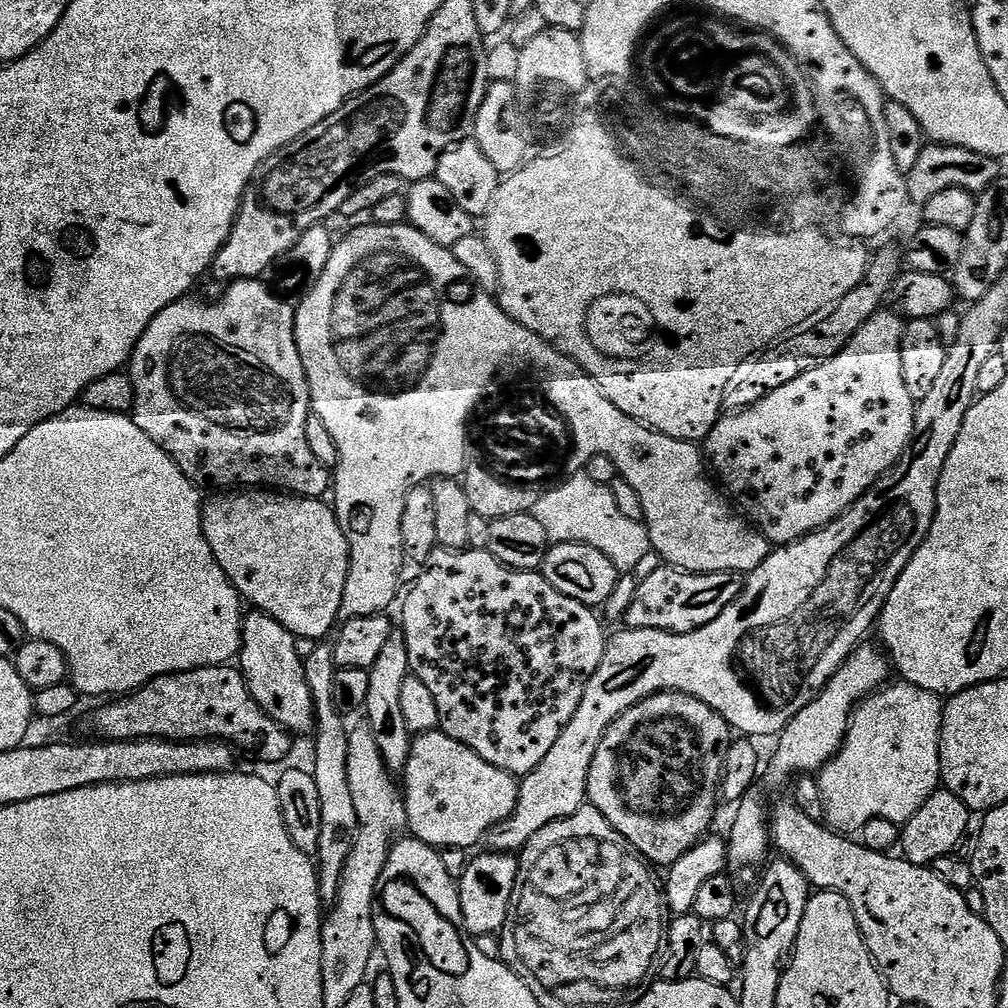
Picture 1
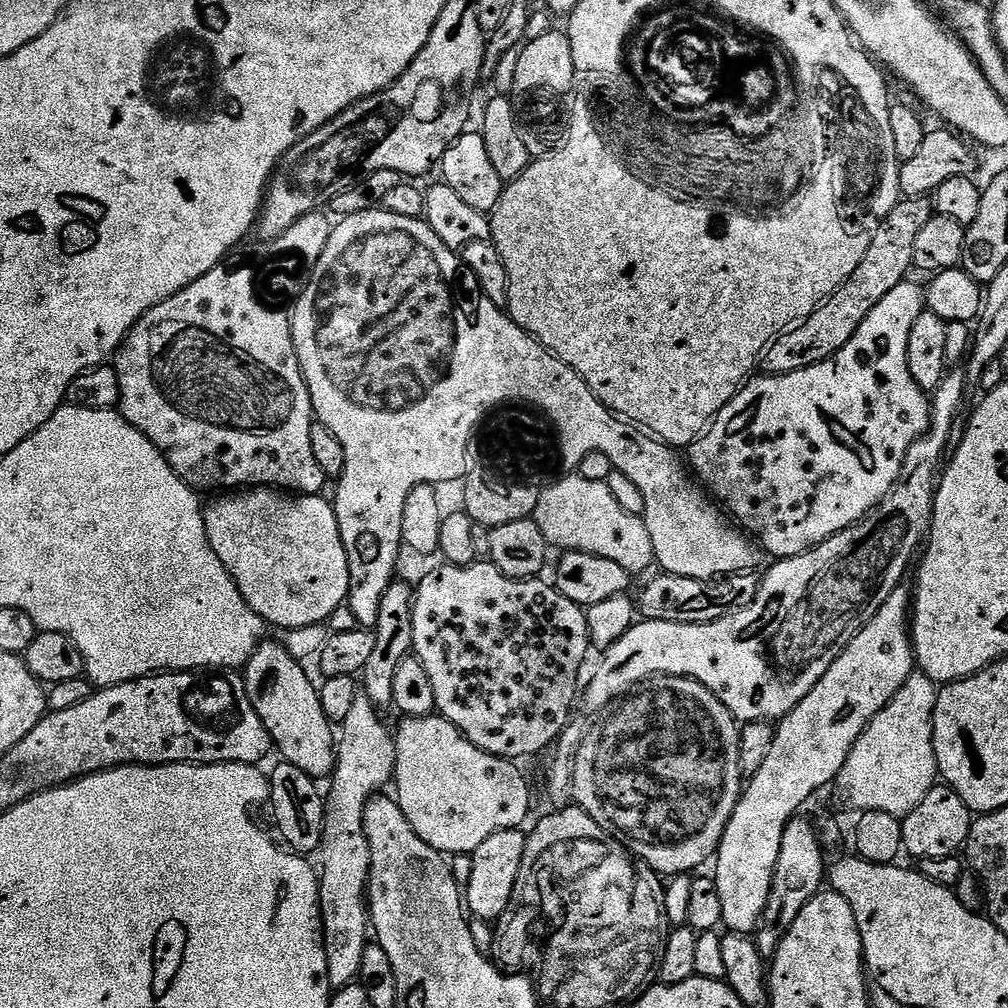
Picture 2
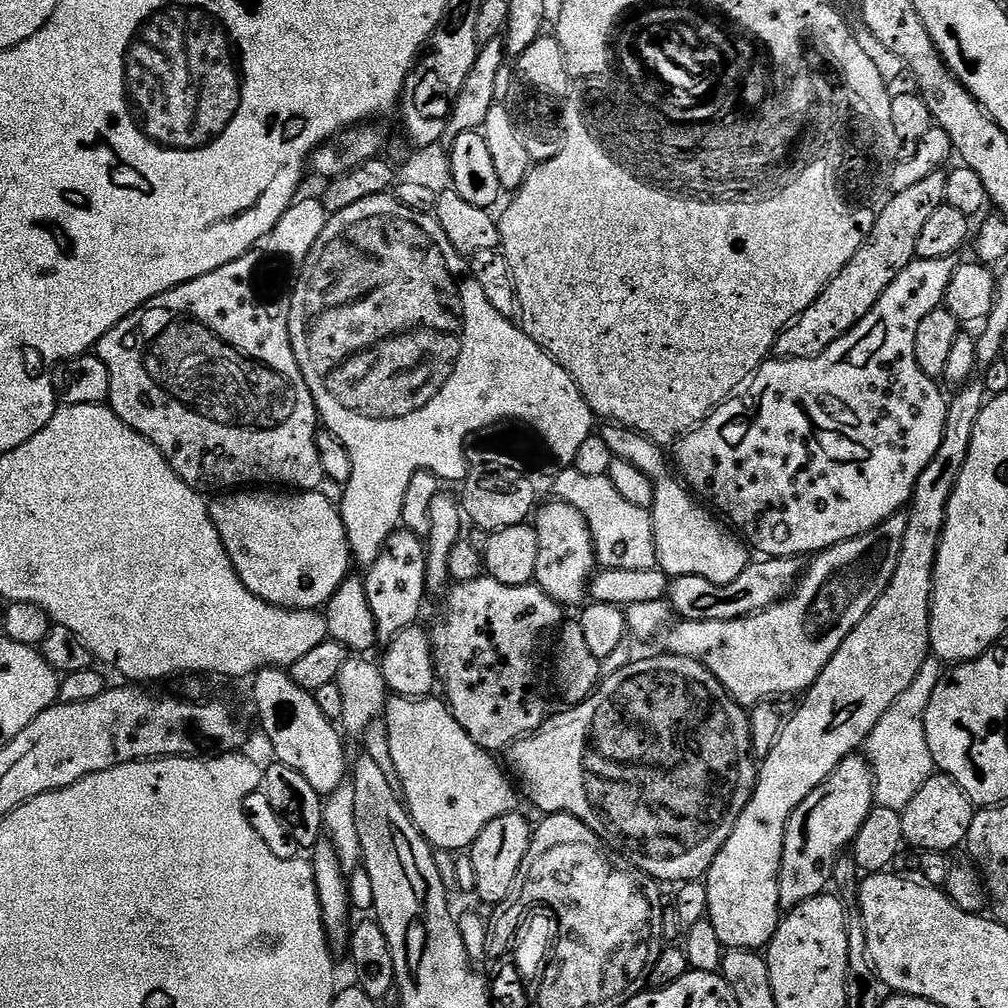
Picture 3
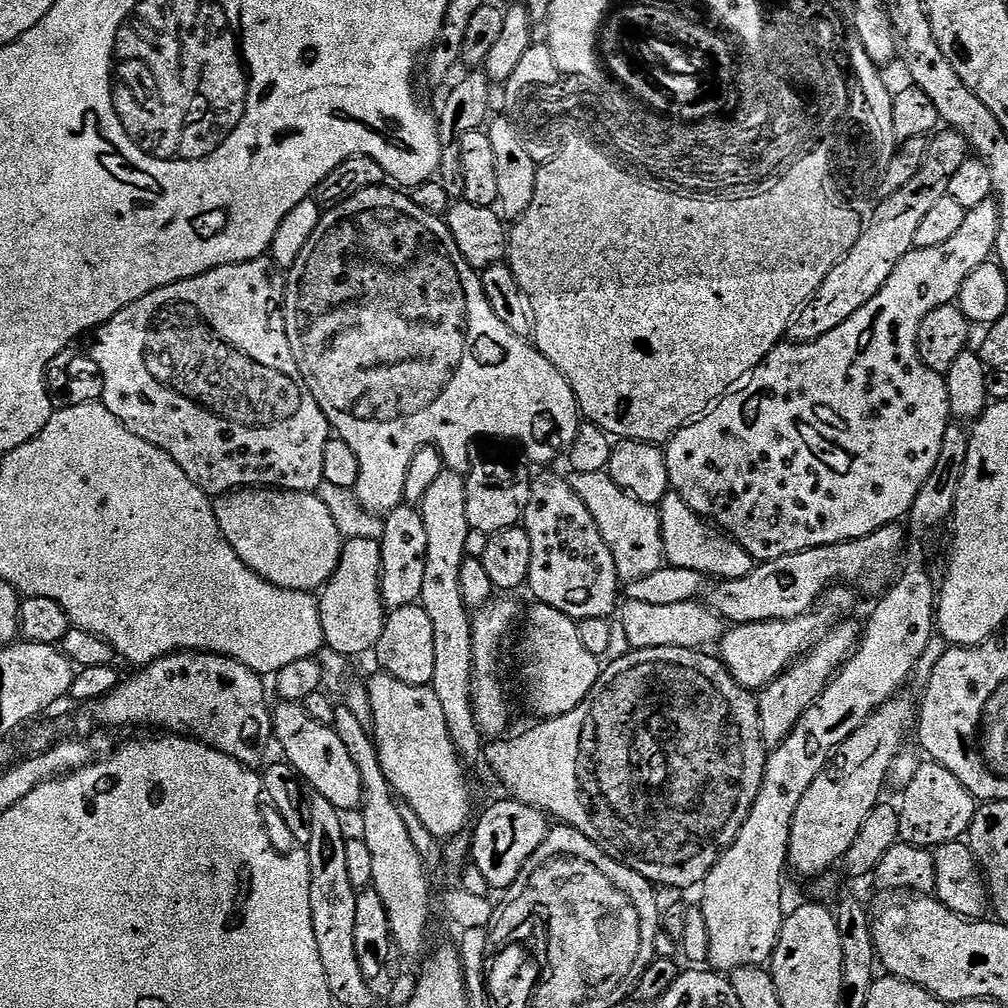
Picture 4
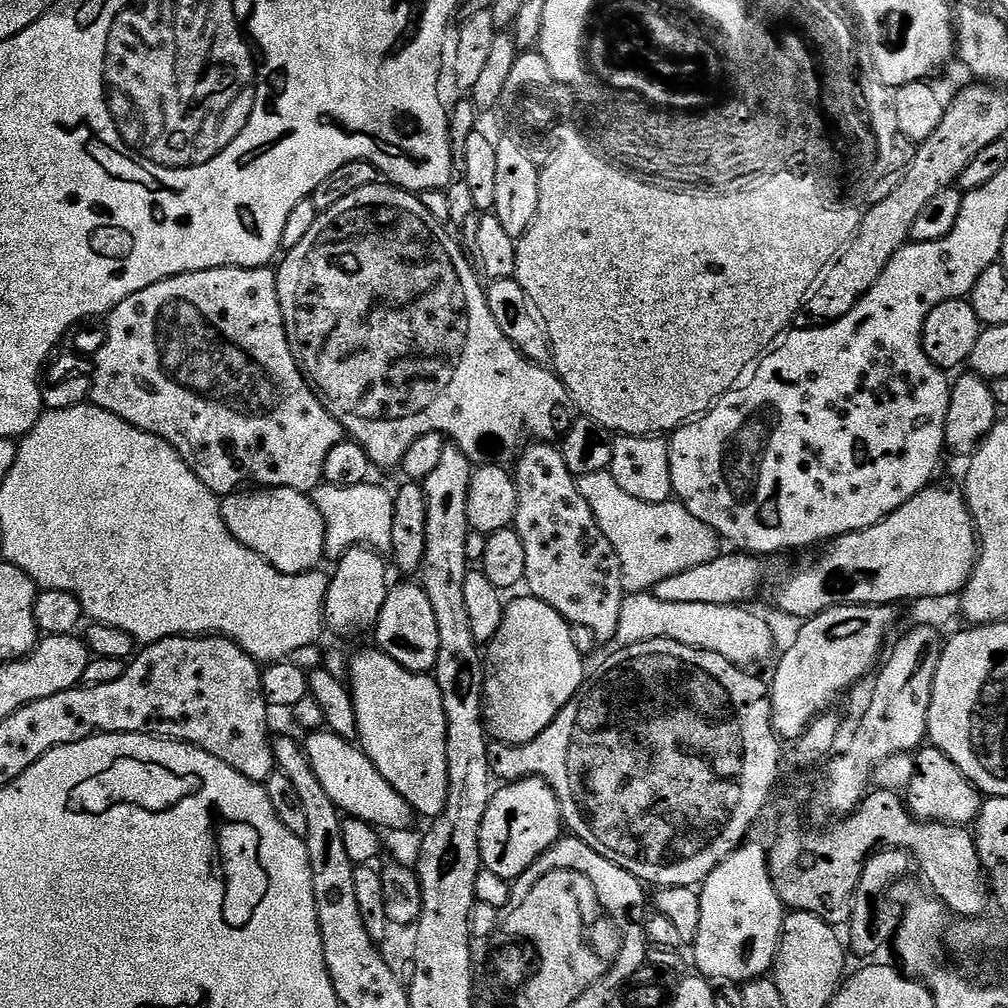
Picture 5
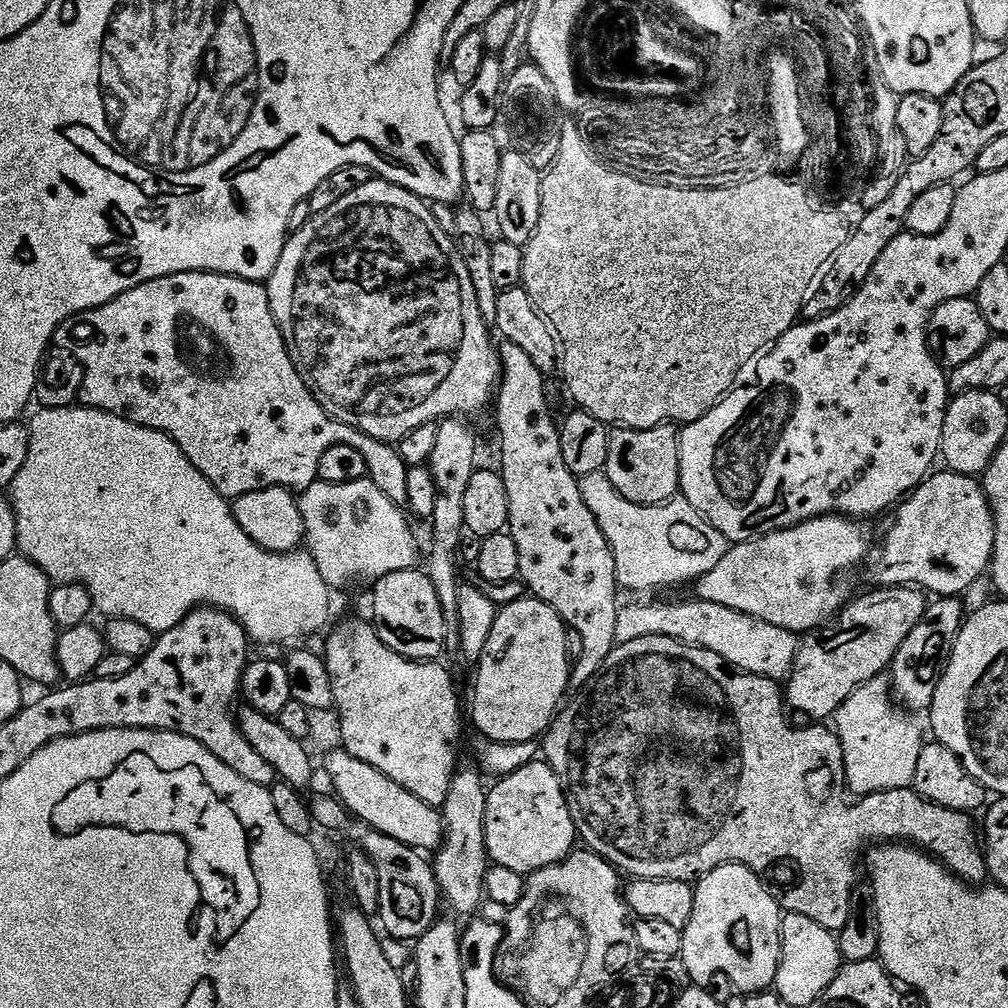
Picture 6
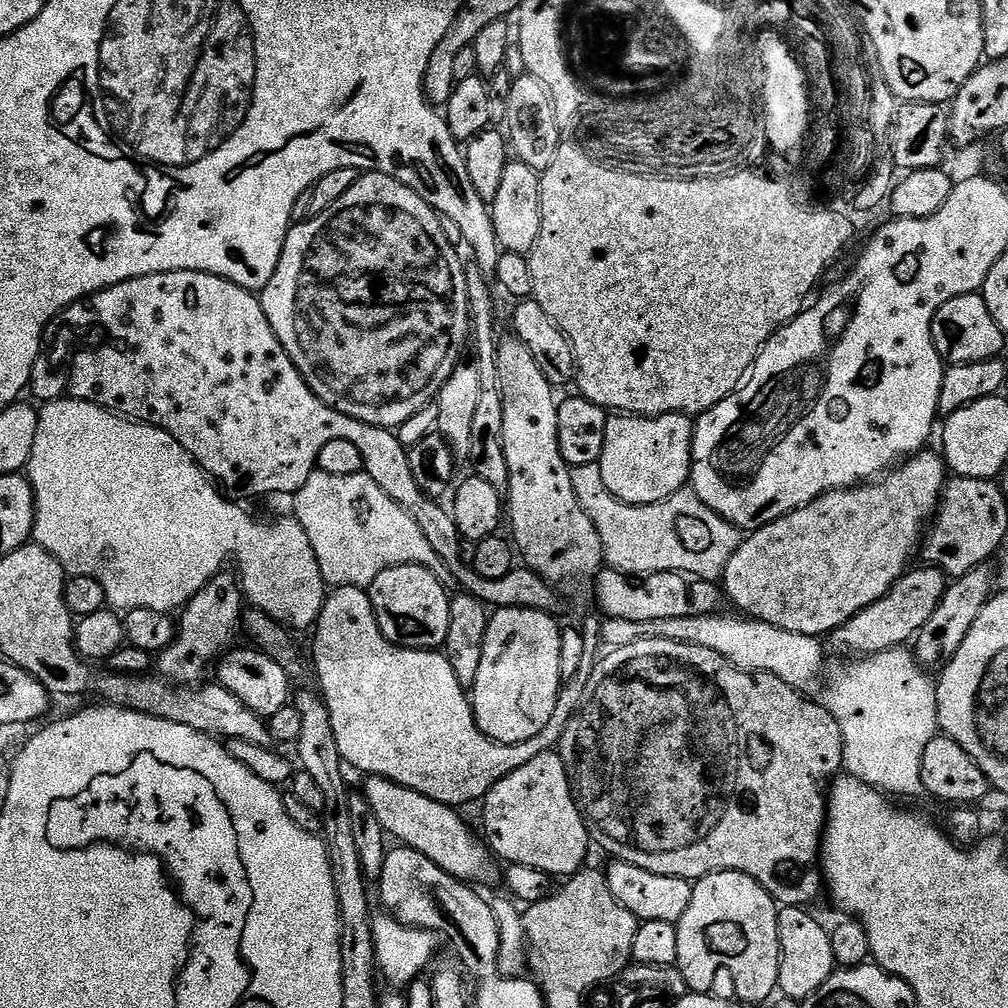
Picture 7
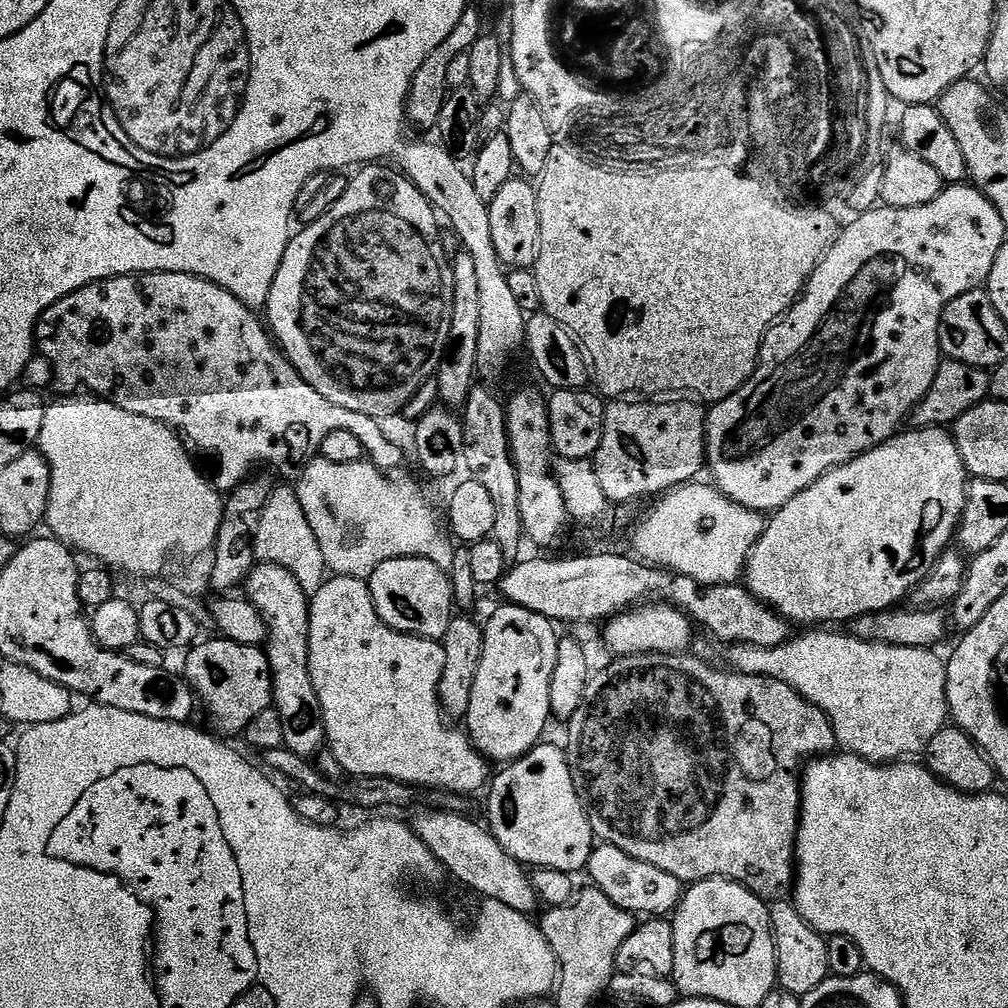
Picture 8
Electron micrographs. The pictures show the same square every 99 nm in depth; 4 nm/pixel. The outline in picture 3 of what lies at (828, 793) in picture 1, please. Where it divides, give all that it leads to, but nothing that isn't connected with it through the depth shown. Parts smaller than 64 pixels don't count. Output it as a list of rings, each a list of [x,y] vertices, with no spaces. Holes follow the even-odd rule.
[[[930,658],[925,662],[922,670],[918,670],[918,678],[914,678],[914,682],[910,682],[910,686],[902,690],[894,706],[890,706],[890,710],[882,714],[878,726],[874,726],[874,730],[864,742],[863,751],[866,753],[868,763],[872,766],[872,778],[876,782],[876,804],[881,808],[889,808],[898,813],[903,812],[910,798],[914,798],[914,794],[918,794],[918,790],[922,790],[922,786],[926,786],[926,782],[934,775],[930,746],[926,742],[926,706],[930,706],[930,698],[938,686],[941,675],[941,661]]]

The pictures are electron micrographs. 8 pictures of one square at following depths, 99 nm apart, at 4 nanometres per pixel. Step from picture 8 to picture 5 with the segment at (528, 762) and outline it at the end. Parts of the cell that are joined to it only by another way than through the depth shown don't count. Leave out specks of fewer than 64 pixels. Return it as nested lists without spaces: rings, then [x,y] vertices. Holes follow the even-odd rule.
[[[529,777],[505,783],[493,791],[490,806],[486,806],[486,818],[482,818],[481,865],[493,874],[498,874],[498,878],[514,882],[539,856],[556,845],[564,827],[560,800],[544,780]]]

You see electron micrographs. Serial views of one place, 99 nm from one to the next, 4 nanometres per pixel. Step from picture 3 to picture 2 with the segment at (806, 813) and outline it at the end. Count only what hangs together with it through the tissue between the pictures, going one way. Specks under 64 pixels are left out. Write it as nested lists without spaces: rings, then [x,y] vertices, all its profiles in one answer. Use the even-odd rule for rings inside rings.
[[[794,818],[784,827],[782,850],[778,854],[778,866],[774,874],[770,898],[760,919],[760,926],[754,933],[756,944],[766,958],[776,953],[776,948],[782,942],[786,930],[790,930],[790,926],[794,926],[794,918],[802,914],[802,906],[806,906],[806,902],[810,902],[810,898],[814,898],[816,893],[821,891],[823,884],[820,883],[823,880],[825,883],[826,880],[825,849],[817,836],[817,830],[811,819],[800,819]]]

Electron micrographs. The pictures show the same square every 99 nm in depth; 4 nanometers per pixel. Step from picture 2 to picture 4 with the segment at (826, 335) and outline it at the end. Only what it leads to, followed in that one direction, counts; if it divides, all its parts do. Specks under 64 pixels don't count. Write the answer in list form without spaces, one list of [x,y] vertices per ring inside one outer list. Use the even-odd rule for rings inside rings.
[[[940,130],[929,139],[928,149],[922,158],[922,166],[918,166],[918,174],[914,174],[914,178],[910,178],[910,182],[906,182],[906,186],[902,186],[902,190],[894,190],[894,194],[890,194],[890,198],[877,203],[871,218],[863,225],[858,242],[854,242],[854,246],[838,261],[834,270],[830,270],[830,274],[826,274],[822,286],[818,286],[816,295],[793,319],[792,325],[788,327],[786,333],[787,339],[791,343],[813,344],[815,340],[822,338],[822,334],[830,334],[830,330],[838,330],[838,326],[842,326],[842,322],[846,322],[846,318],[858,314],[858,310],[862,310],[862,306],[866,306],[866,302],[870,302],[870,298],[874,298],[874,294],[878,294],[882,290],[882,286],[886,286],[886,278],[890,278],[890,274],[894,274],[894,266],[898,266],[898,262],[902,262],[902,258],[906,258],[906,254],[916,247],[914,234],[918,234],[918,226],[922,223],[922,218],[926,218],[930,206],[934,206],[934,202],[938,202],[938,198],[948,195],[950,177],[957,172],[958,166],[962,166],[964,160],[969,159],[969,156],[968,142],[959,132]]]

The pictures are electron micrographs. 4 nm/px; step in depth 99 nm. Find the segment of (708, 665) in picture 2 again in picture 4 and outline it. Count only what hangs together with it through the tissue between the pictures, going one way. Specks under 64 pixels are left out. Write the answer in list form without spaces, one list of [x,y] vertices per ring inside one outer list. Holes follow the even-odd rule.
[[[833,586],[824,593],[815,609],[793,620],[767,620],[761,624],[738,624],[725,631],[718,644],[718,655],[728,668],[728,673],[742,687],[749,690],[763,690],[767,684],[773,684],[787,668],[791,668],[797,660],[807,654],[819,640],[829,632],[835,624],[849,615],[848,612],[856,604],[857,593],[848,586]]]

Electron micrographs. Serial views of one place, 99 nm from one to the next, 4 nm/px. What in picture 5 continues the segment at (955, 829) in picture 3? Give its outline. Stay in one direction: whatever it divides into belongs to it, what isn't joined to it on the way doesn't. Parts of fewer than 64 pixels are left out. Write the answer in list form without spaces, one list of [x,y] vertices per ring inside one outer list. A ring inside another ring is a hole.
[[[924,746],[915,753],[914,759],[916,762],[914,778],[906,789],[908,811],[913,816],[933,824],[971,825],[980,815],[982,807],[980,789],[970,783],[966,774],[962,774],[962,770],[958,770],[958,766],[954,766],[954,762],[950,762],[950,758],[942,754],[942,750]]]

